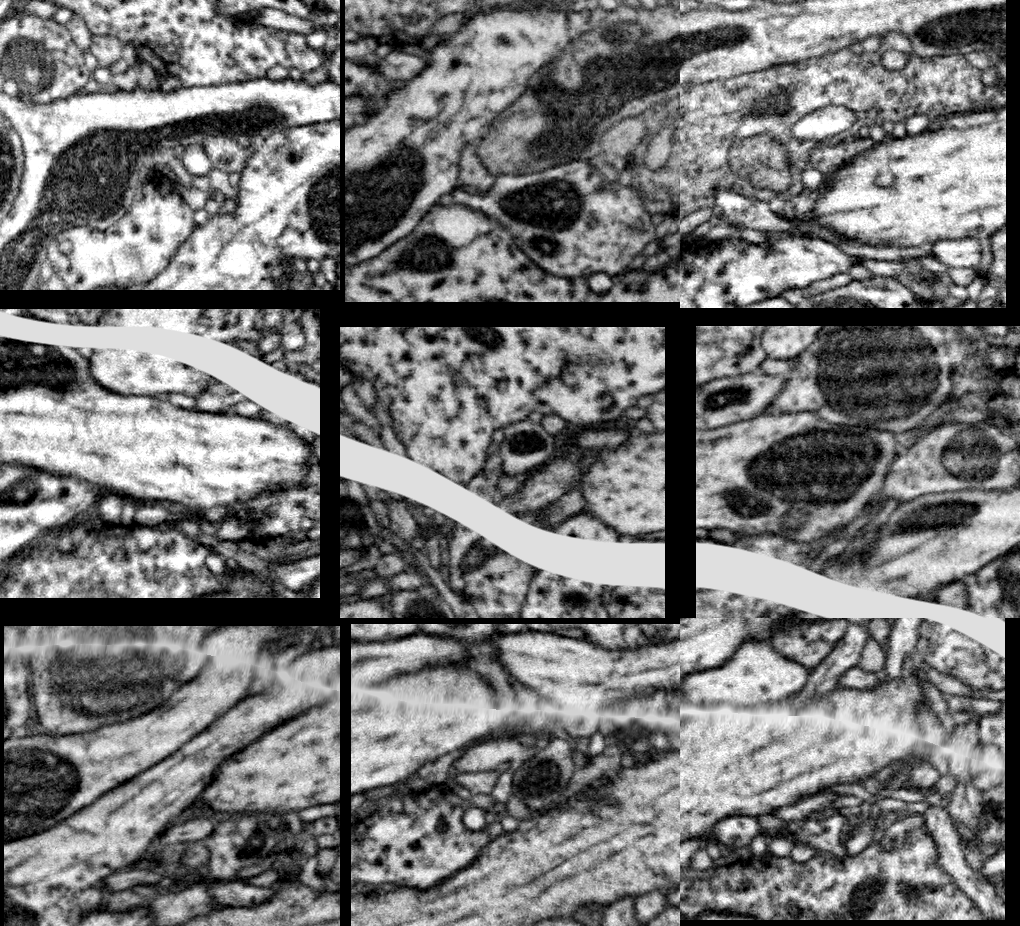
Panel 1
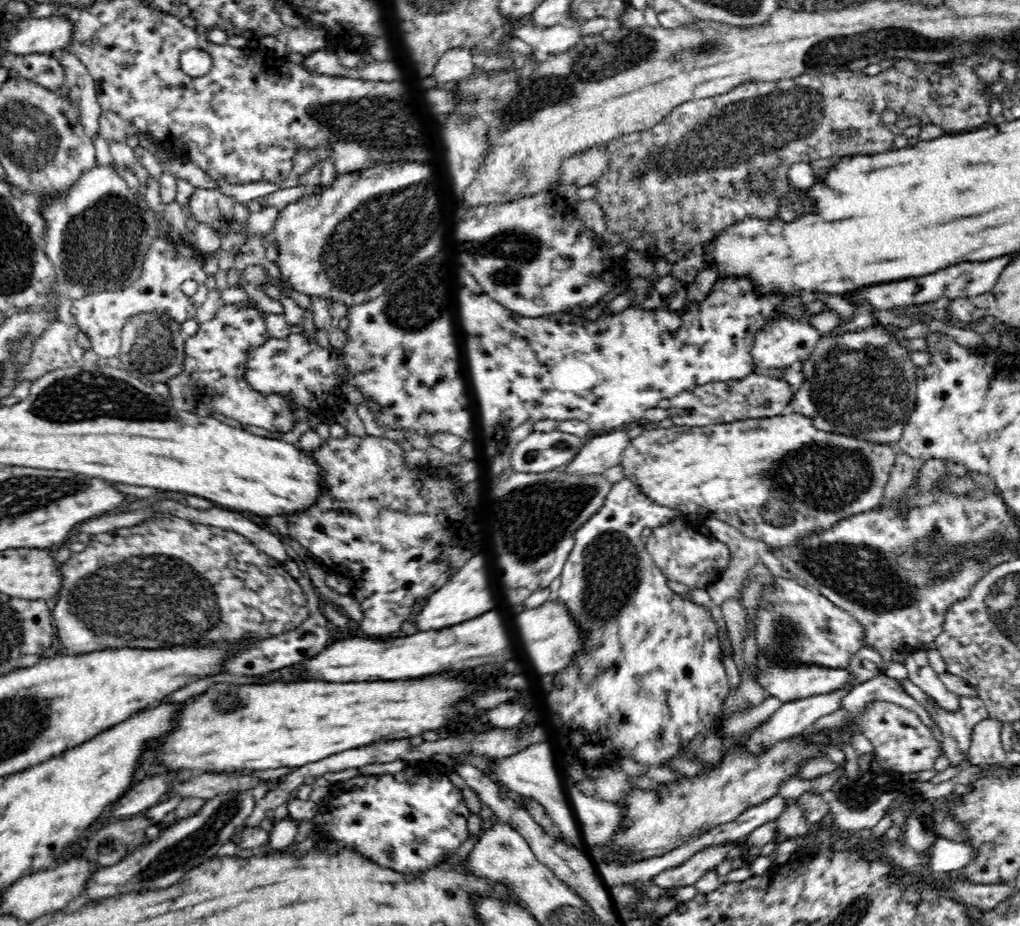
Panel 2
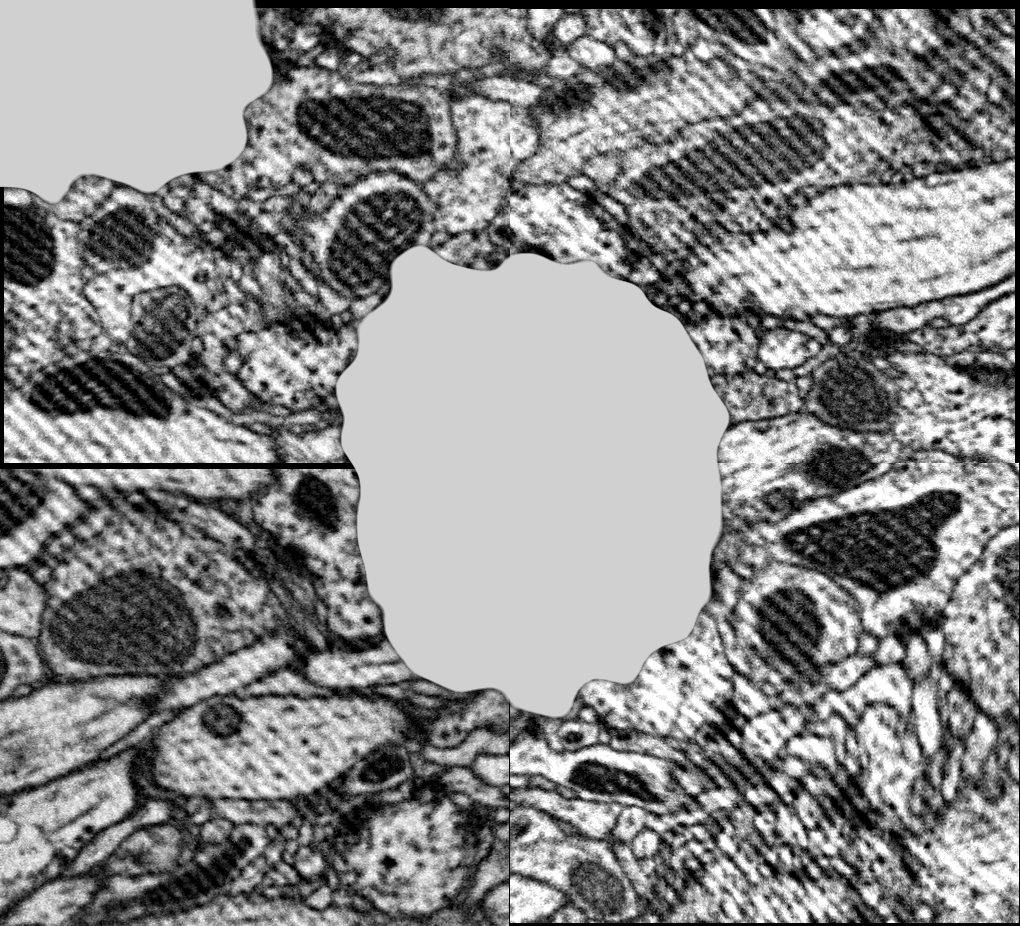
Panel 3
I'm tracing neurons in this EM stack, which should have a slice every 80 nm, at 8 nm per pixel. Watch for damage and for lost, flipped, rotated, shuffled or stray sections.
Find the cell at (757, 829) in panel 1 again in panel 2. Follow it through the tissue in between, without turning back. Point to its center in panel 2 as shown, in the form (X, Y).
(686, 874)

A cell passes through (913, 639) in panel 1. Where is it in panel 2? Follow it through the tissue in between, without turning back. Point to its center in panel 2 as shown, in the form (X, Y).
(920, 673)

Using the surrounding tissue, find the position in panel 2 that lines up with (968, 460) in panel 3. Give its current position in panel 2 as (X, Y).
(971, 473)

